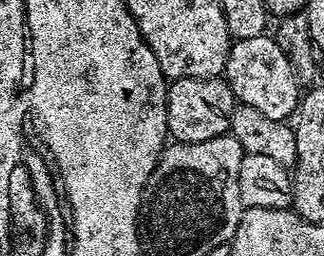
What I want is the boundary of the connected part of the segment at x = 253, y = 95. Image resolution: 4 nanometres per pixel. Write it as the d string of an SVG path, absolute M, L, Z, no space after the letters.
M270 34L234 40L231 52L227 54L225 78L242 106L257 109L258 112L265 113L265 117L287 121L300 106L301 84L295 78L289 57L281 49L278 39Z

